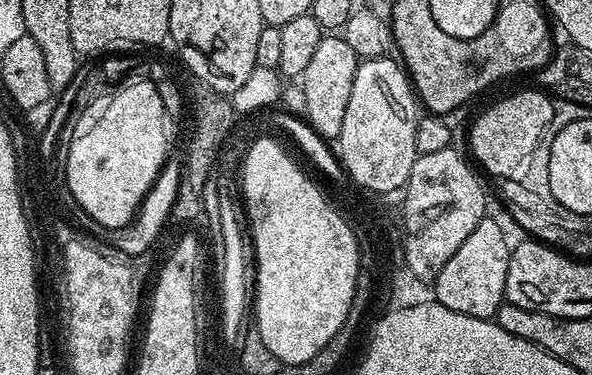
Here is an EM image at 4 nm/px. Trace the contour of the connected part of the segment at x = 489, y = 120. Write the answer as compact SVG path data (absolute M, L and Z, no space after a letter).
M534 91L515 92L512 96L497 101L492 108L485 109L476 120L474 118L470 125L471 148L479 159L478 167L483 167L489 177L496 178L499 174L522 175L522 168L526 167L525 161L529 158L530 152L538 147L539 140L548 130L556 127L556 101L546 91Z

